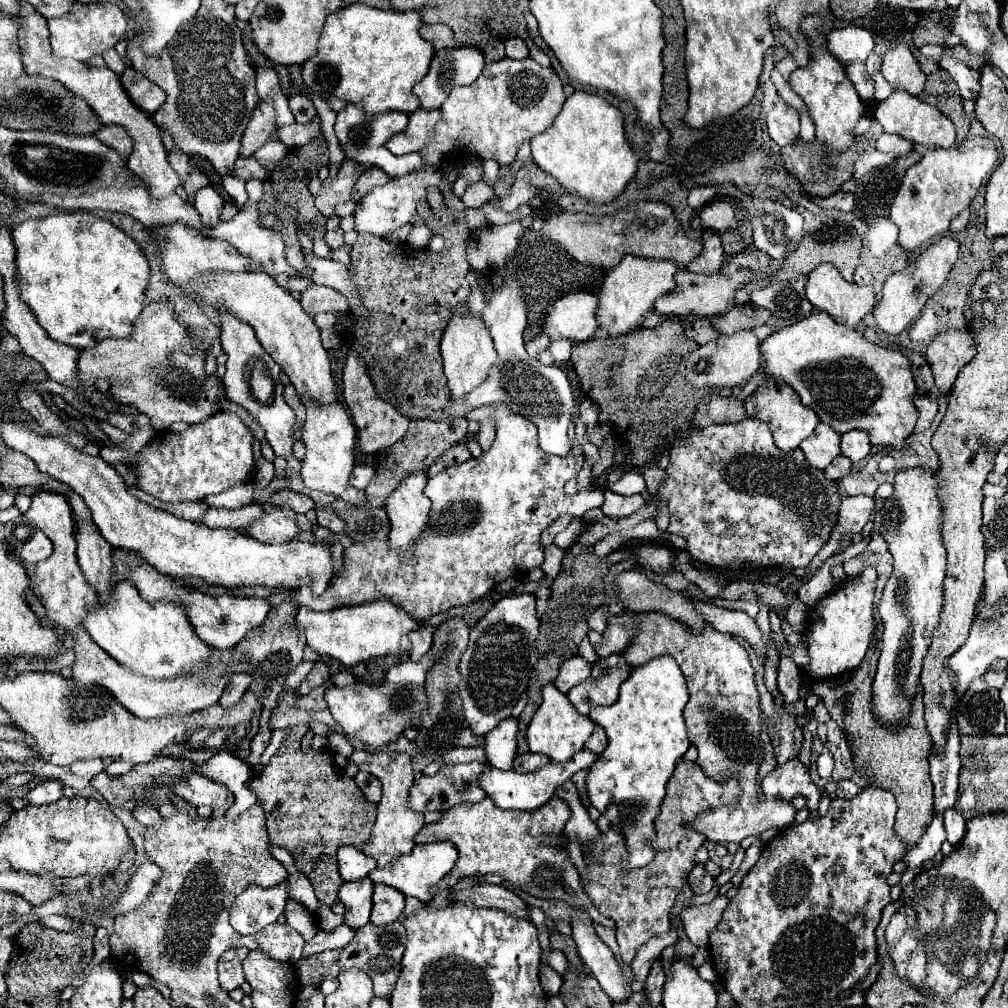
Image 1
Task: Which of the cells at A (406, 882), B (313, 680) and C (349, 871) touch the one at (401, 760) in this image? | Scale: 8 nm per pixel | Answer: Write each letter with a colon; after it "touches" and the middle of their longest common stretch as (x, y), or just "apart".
A: touches (399, 855)
B: apart
C: touches (370, 856)

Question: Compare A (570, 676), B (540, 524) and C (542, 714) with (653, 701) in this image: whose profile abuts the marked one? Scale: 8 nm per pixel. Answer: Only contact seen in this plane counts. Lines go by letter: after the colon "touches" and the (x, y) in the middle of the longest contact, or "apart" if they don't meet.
A: apart
B: apart
C: touches (592, 720)

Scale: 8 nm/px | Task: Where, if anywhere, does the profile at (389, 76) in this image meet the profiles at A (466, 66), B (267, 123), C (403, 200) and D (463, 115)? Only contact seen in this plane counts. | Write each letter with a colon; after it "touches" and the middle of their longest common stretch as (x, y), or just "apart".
A: touches (421, 80)
B: apart
C: apart
D: apart

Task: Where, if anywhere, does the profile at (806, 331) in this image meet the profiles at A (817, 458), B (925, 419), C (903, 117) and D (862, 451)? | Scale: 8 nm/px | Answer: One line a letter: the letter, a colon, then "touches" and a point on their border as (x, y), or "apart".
A: touches (831, 427)
B: touches (917, 412)
C: apart
D: touches (863, 430)

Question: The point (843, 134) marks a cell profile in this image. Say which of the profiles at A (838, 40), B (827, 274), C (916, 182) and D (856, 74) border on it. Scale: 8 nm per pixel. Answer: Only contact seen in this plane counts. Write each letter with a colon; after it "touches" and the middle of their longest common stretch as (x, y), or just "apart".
A: touches (833, 55)
B: apart
C: apart
D: touches (854, 87)

